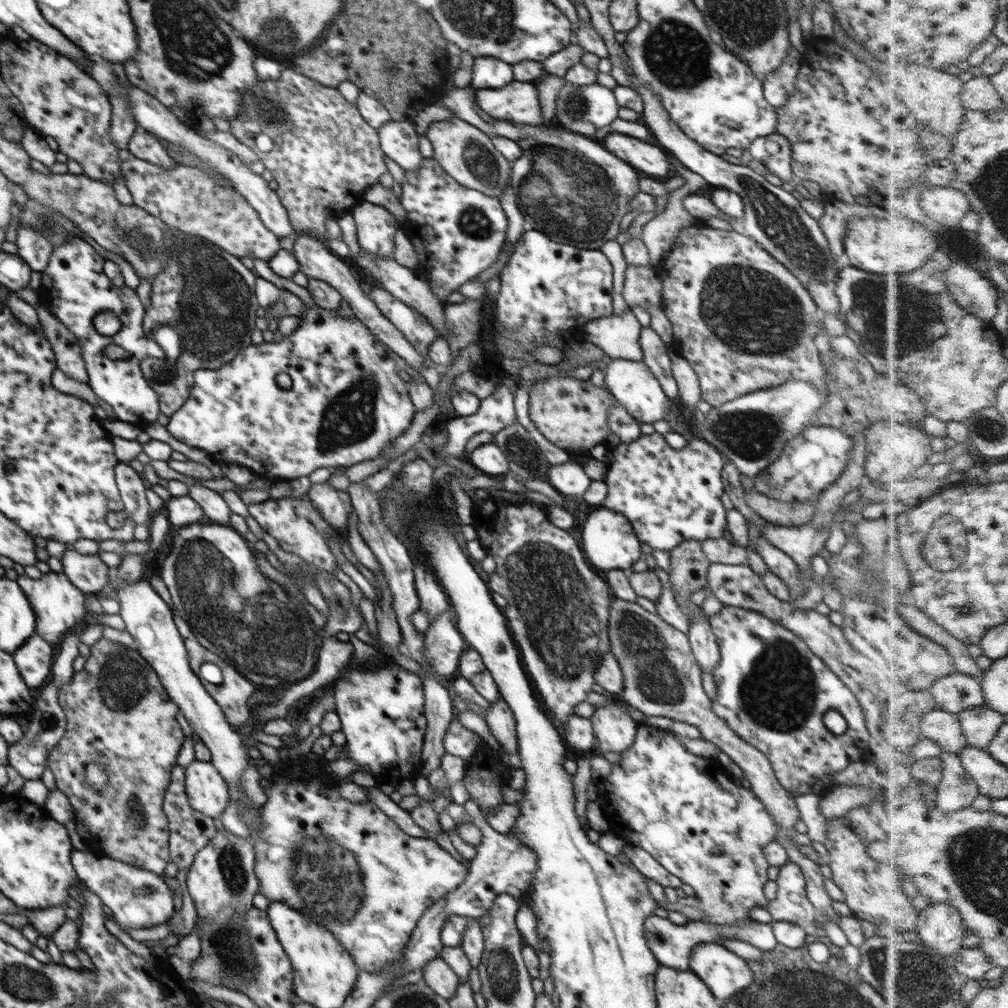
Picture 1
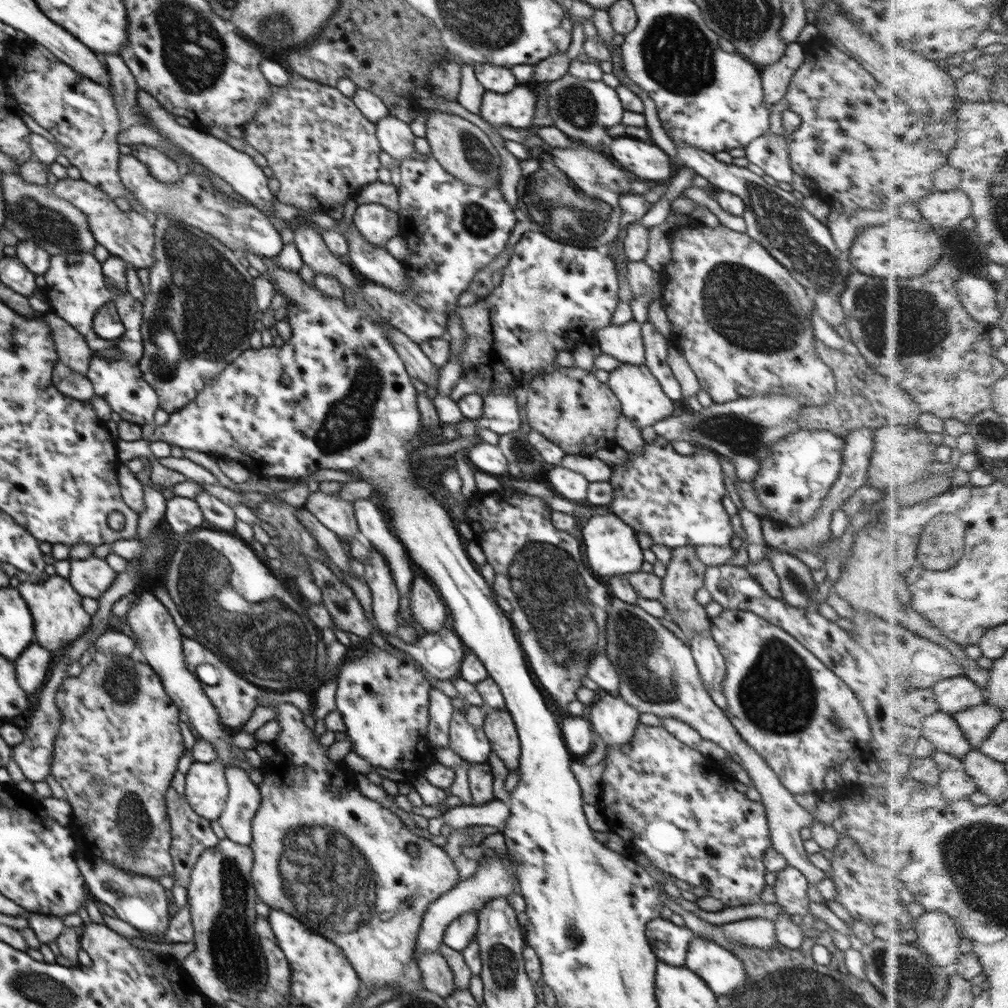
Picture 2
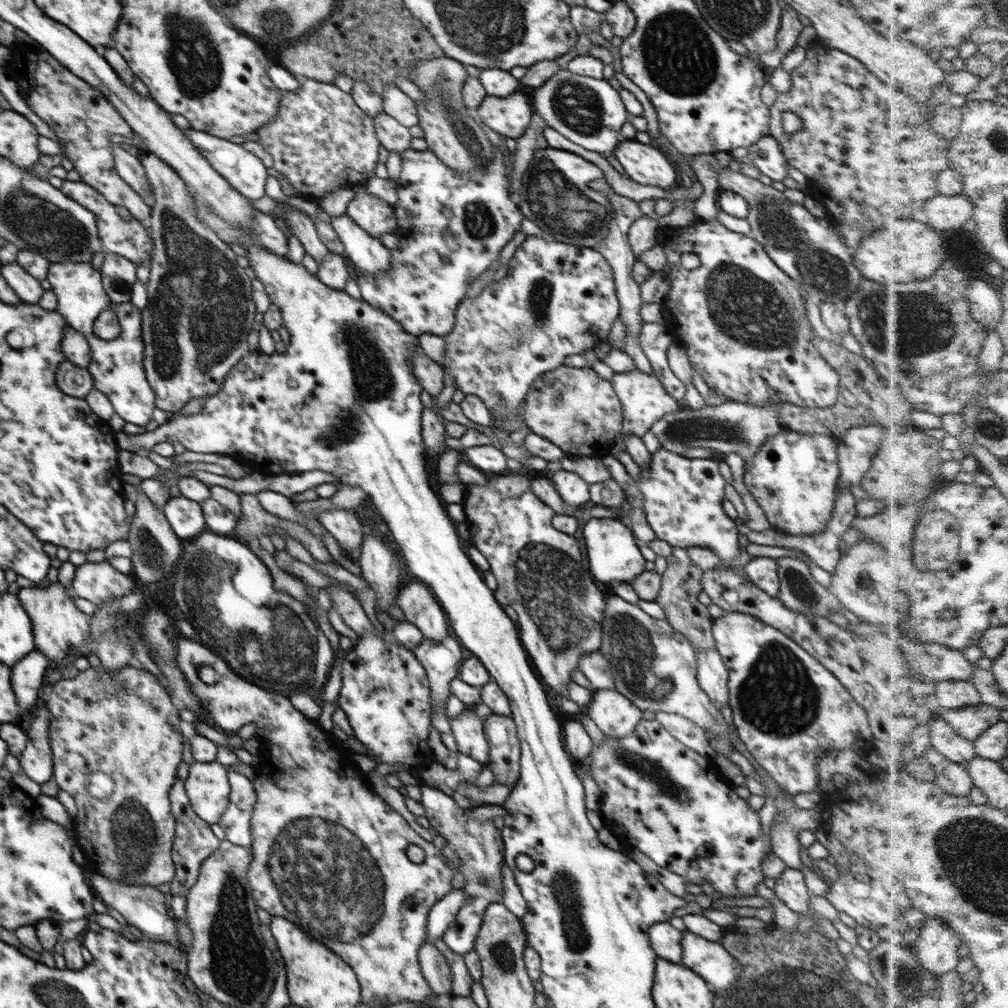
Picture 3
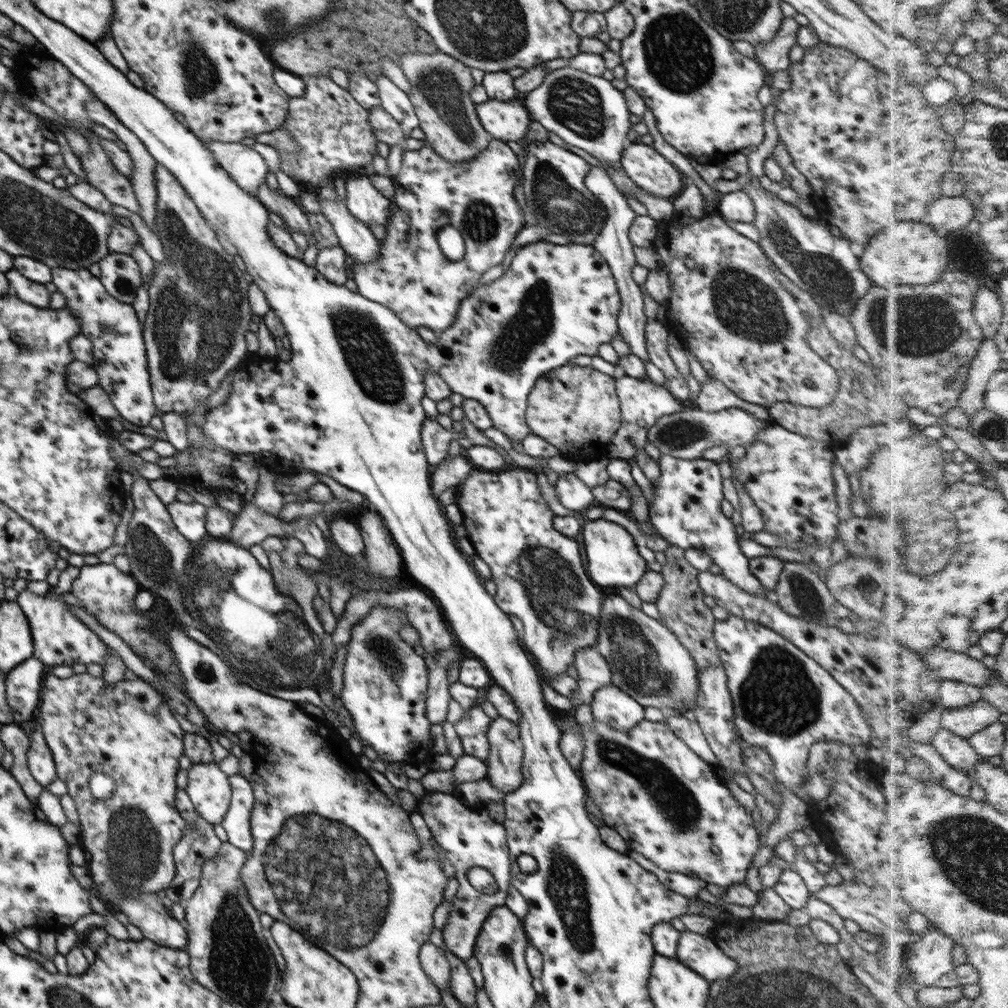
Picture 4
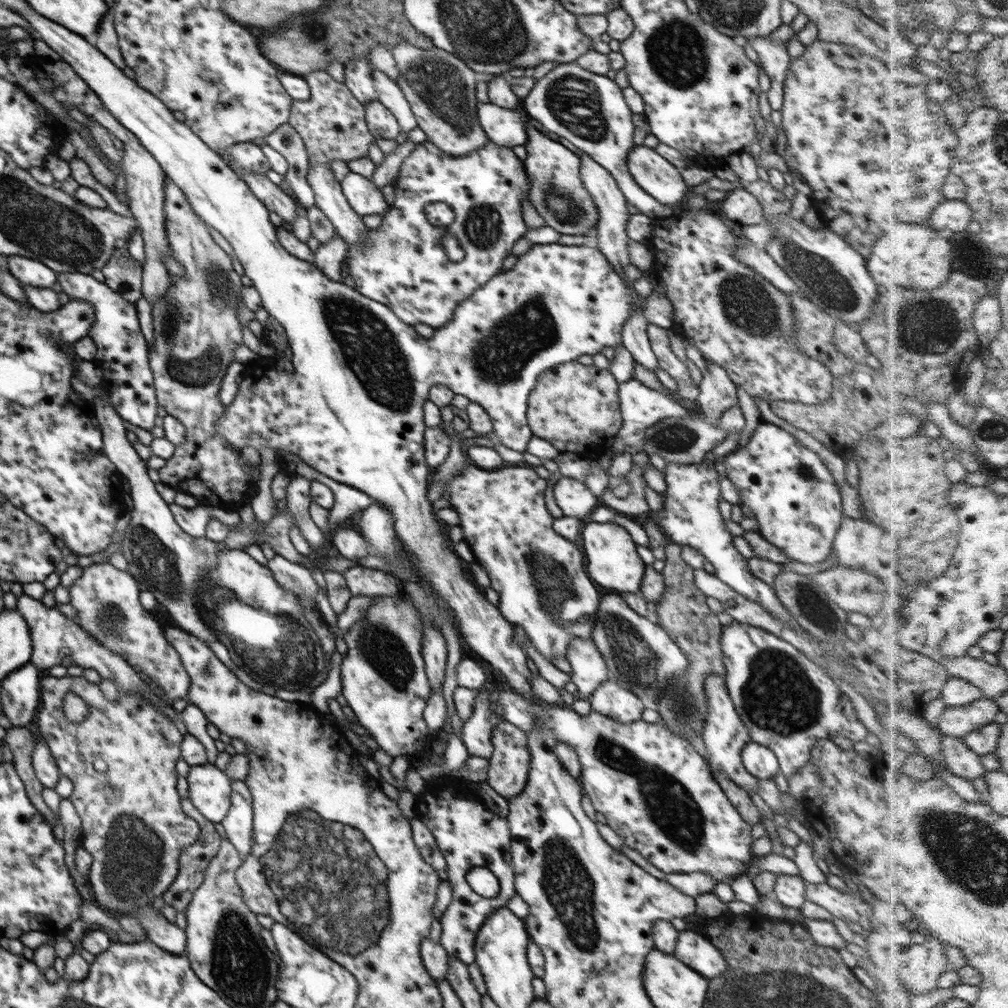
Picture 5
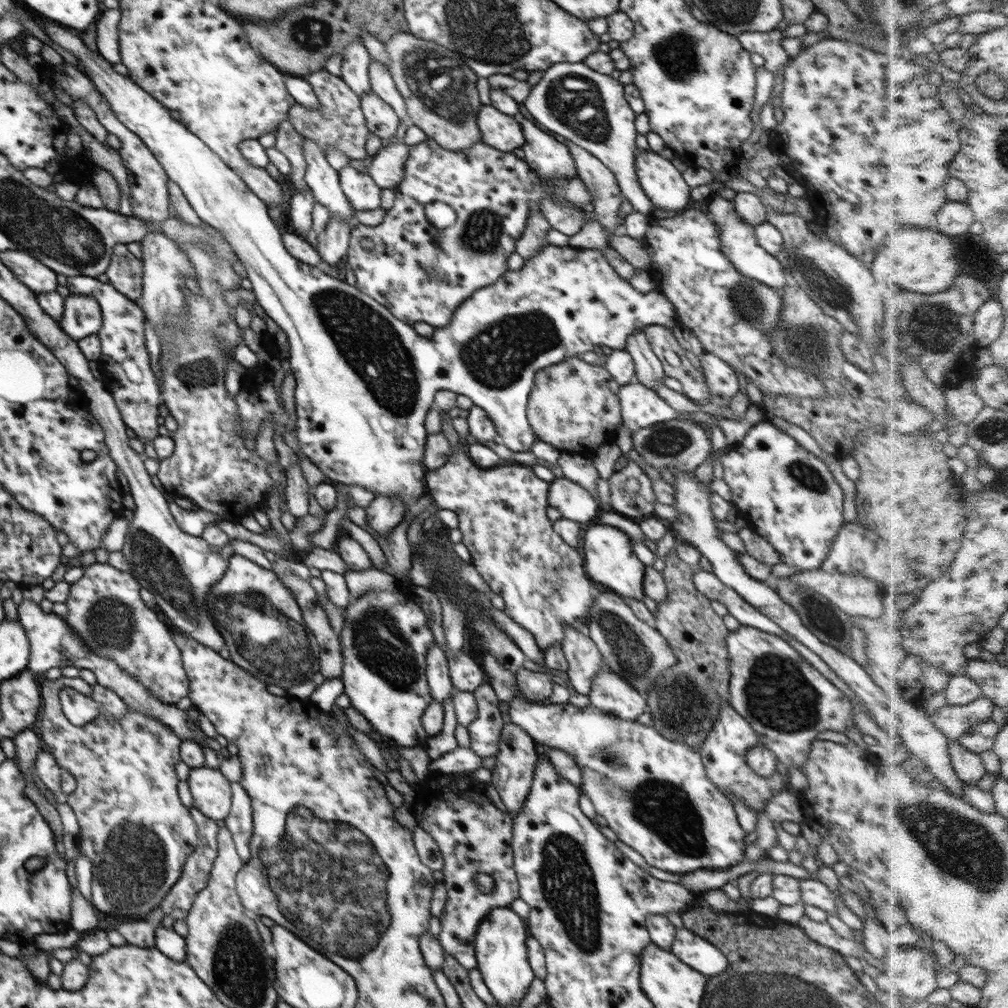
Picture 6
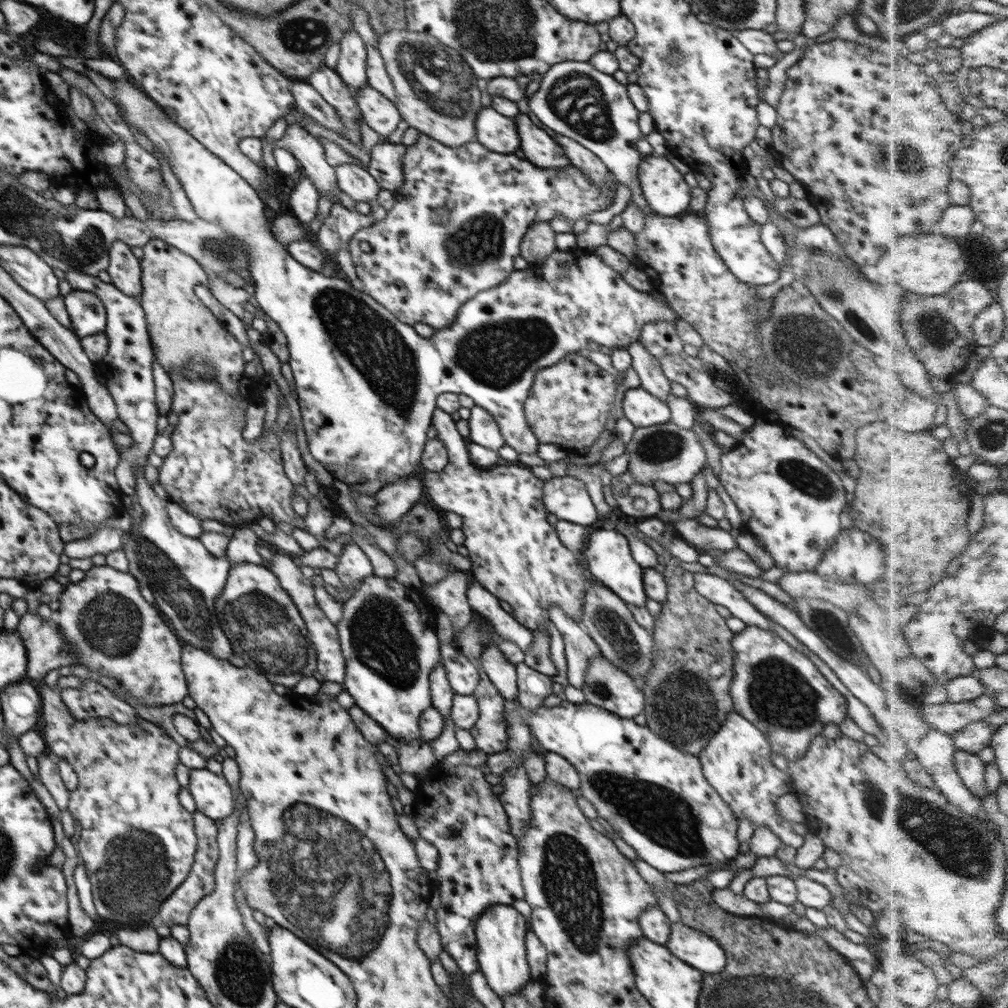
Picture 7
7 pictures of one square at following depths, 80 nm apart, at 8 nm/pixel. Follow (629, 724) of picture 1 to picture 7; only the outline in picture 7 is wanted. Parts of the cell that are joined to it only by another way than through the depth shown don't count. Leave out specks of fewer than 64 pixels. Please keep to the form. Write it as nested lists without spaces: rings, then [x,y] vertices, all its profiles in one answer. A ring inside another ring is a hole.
[[[602,654],[594,655],[589,660],[581,690],[586,703],[593,704],[622,718],[633,719],[634,716],[643,712],[644,693],[637,688],[629,674],[606,660]]]

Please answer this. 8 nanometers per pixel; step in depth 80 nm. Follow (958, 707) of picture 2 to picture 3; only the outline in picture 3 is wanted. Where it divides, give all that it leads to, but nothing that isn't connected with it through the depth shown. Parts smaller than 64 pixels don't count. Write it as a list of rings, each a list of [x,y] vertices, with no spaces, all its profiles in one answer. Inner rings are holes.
[[[946,680],[937,683],[944,709],[961,709],[983,702],[981,689],[973,680]]]

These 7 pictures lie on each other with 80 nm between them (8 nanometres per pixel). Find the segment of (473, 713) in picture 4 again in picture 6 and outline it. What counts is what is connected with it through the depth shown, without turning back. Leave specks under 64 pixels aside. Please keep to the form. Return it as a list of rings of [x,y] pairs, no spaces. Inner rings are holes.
[[[484,681],[473,693],[479,713],[467,726],[471,744],[468,748],[482,758],[495,756],[499,751],[500,731],[505,724],[498,707],[501,700],[488,681]]]

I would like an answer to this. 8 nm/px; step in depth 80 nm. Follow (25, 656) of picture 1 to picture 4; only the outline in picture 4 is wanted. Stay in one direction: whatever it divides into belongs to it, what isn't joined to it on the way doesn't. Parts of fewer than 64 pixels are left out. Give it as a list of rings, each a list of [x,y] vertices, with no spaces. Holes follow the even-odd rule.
[[[32,657],[6,674],[7,703],[14,724],[30,720],[34,710],[39,707],[45,677],[44,666],[43,662]]]

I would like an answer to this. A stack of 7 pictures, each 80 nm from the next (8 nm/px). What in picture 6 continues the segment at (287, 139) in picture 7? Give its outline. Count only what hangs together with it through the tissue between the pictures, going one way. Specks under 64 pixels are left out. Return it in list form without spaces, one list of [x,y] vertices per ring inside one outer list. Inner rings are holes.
[[[304,137],[302,150],[307,164],[305,181],[313,192],[315,202],[326,206],[332,217],[346,221],[351,230],[358,226],[360,222],[354,217],[351,204],[339,183],[339,172],[326,161],[323,150],[312,139]]]

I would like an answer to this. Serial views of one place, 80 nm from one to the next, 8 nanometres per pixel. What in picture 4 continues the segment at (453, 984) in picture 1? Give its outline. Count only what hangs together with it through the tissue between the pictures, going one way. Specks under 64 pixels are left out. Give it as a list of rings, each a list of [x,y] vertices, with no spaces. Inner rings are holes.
[[[430,941],[426,942],[419,951],[419,960],[424,974],[439,990],[449,988],[451,969],[442,948],[434,946]]]

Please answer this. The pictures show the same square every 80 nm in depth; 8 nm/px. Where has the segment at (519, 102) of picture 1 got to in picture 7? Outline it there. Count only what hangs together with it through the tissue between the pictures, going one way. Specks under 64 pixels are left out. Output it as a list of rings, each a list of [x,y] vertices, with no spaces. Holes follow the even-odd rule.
[[[484,107],[478,112],[475,126],[475,140],[492,152],[513,154],[520,146],[514,119],[502,116],[491,107]]]

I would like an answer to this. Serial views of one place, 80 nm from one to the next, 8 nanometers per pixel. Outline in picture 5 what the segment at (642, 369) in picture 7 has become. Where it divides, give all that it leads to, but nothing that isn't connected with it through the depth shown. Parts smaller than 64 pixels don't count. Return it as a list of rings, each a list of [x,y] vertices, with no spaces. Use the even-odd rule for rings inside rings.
[[[635,310],[623,324],[622,345],[631,352],[635,362],[642,364],[646,370],[654,372],[659,368],[659,364],[647,335],[648,325],[647,318],[639,310]]]

